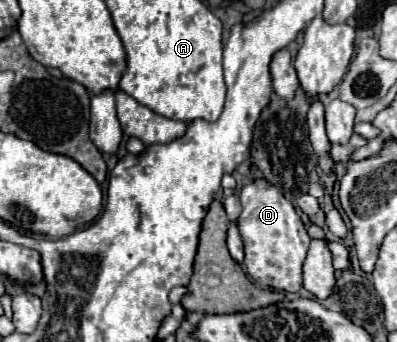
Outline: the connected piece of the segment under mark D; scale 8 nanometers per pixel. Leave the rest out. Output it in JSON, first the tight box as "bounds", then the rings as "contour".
{"bounds":[236,179,310,293],"contour":[[[264,179],[244,185],[240,191],[240,203],[242,213],[236,223],[244,241],[244,265],[248,275],[264,287],[296,293],[302,287],[302,263],[308,253],[310,237],[294,205],[280,193],[278,187],[268,185]]]}

